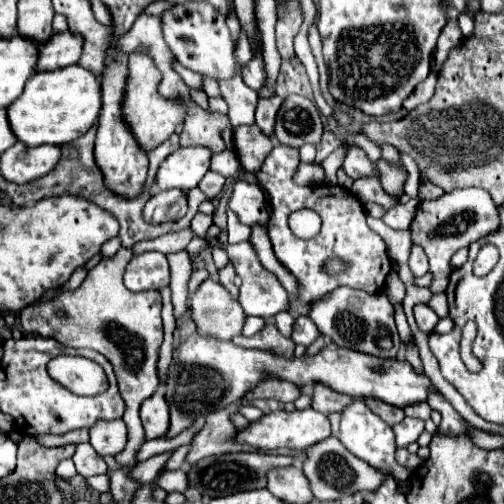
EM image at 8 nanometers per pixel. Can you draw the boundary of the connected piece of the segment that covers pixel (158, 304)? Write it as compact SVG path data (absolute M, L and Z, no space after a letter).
M120 248L116 256L102 258L100 264L96 264L80 288L60 292L50 300L36 302L30 306L24 306L20 310L20 322L24 332L28 334L40 334L58 340L64 346L70 348L90 348L100 354L104 354L118 376L120 394L126 402L126 412L122 420L128 428L128 446L116 460L124 466L122 470L108 472L110 476L110 492L112 496L120 496L128 500L132 492L140 486L138 482L128 478L128 470L136 466L136 450L144 442L144 430L140 424L138 408L140 404L154 394L158 388L158 374L156 374L156 362L158 362L158 350L162 344L162 298L156 290L144 290L144 292L132 292L124 288L122 284L122 270L126 268L128 260L132 258L132 250Z

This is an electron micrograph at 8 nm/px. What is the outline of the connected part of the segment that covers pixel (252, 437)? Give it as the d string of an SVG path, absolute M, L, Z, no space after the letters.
M314 408L306 410L294 410L294 412L270 412L262 416L262 420L252 422L246 430L240 430L238 442L250 444L258 450L274 450L274 448L294 448L294 450L306 450L312 444L318 444L330 436L330 420L326 414L316 412Z

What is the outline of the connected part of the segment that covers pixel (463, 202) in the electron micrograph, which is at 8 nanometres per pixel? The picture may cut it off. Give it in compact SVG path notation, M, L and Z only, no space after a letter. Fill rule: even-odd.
M460 188L456 192L450 192L438 200L426 200L420 202L420 212L416 212L412 224L410 224L410 236L412 244L420 246L430 262L430 274L432 284L430 292L440 294L448 286L448 278L452 272L450 258L456 250L470 246L478 238L484 238L500 228L500 206L492 200L492 196L484 188Z

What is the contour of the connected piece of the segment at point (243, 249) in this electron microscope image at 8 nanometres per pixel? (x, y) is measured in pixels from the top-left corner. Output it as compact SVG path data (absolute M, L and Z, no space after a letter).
M240 242L240 244L234 244L234 246L228 244L226 246L226 254L228 254L236 274L242 278L238 300L242 308L244 308L246 316L260 316L266 322L270 322L274 318L274 314L278 314L282 310L288 310L288 300L290 300L288 292L284 292L282 284L278 282L278 278L272 272L262 268L262 264L258 262L256 252L250 246L250 242Z

